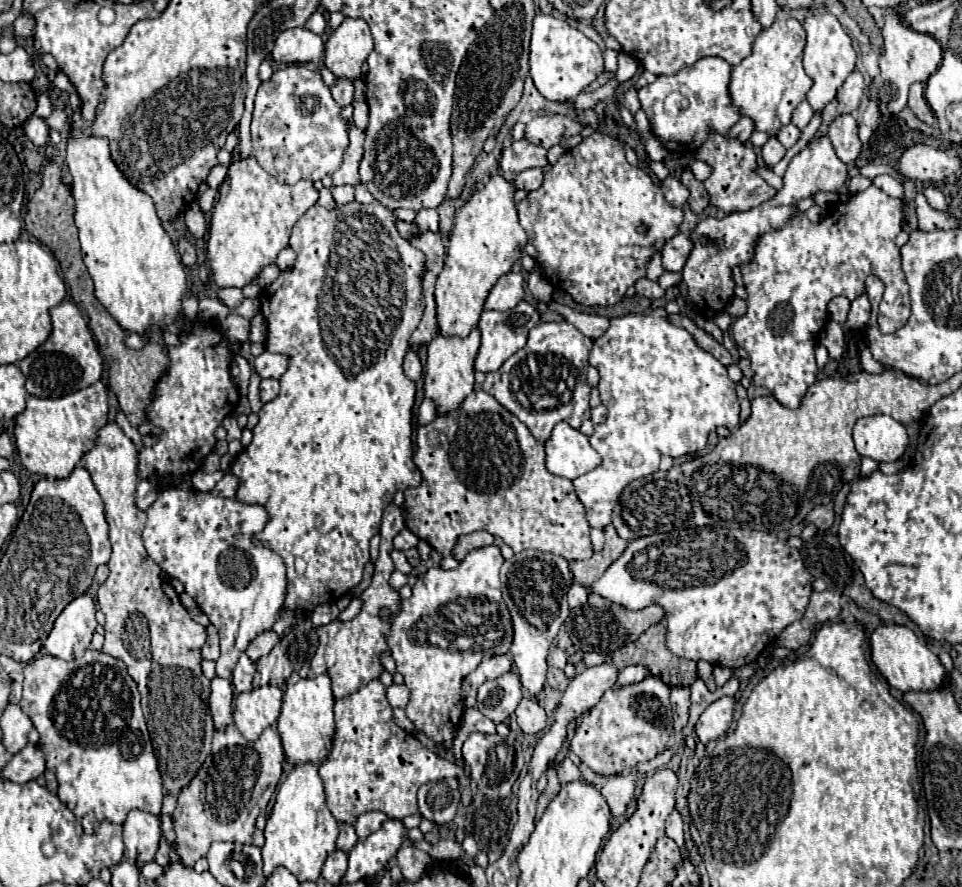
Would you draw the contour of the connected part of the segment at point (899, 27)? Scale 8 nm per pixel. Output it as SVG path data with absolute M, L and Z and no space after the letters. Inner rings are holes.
M892 11L886 15L886 25L882 29L882 35L884 35L884 55L878 59L880 75L872 79L868 95L876 103L878 101L906 101L908 87L916 81L926 83L932 71L938 69L942 61L942 47L938 45L936 39L928 39L928 35L910 29L906 23L902 23L900 15Z

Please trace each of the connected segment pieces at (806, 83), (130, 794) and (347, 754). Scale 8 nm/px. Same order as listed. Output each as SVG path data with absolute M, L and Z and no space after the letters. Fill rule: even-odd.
M780 17L754 39L754 49L752 49L750 57L746 57L740 65L736 65L732 69L732 77L730 77L732 105L738 109L738 113L742 117L750 117L754 121L756 131L764 131L770 137L778 135L780 129L792 121L792 113L798 107L798 103L804 101L804 97L812 85L810 77L806 75L806 71L802 67L804 45L806 45L806 31L802 29L800 21L796 21L794 17Z
M90 649L80 659L72 661L42 653L24 667L24 693L20 707L40 733L38 747L46 757L46 767L56 773L60 801L68 805L86 833L96 833L102 821L122 825L132 809L160 815L164 791L158 761L140 709L138 687L120 659Z
M378 679L366 683L350 697L336 699L334 719L336 719L336 735L334 735L332 753L324 761L324 765L320 765L318 773L324 783L326 805L338 823L354 825L358 815L362 815L366 811L382 811L390 819L402 819L406 815L414 815L414 813L418 813L416 793L418 793L420 785L424 785L428 781L444 779L444 777L458 777L464 773L464 769L458 763L438 757L428 747L424 747L414 735L406 733L404 729L400 729L394 723L392 707L386 701L386 687Z

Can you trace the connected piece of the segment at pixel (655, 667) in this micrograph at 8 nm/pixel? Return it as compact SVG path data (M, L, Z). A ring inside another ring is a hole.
M662 621L654 623L650 629L646 629L638 641L632 641L632 643L626 643L624 647L616 649L614 653L610 653L610 659L608 659L610 665L614 665L616 669L624 669L628 665L642 665L646 667L654 677L662 679L666 685L670 687L688 687L696 681L696 663L694 661L686 661L686 659L680 659L680 657L674 657L668 649L666 649L666 625Z

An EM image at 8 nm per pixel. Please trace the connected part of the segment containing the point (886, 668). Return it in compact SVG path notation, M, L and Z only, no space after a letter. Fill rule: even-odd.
M878 625L870 635L870 655L886 681L900 691L934 691L944 685L946 671L938 657L904 625Z

